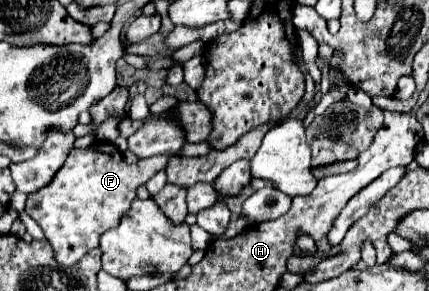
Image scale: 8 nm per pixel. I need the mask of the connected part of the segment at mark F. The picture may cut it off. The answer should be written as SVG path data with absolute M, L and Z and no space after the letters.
M96 141L88 149L72 149L54 179L40 191L28 195L26 213L42 227L56 261L72 267L72 263L78 263L90 249L98 247L104 231L120 225L120 219L136 197L136 189L162 171L170 157L172 155L154 155L128 165L118 147L108 141Z

